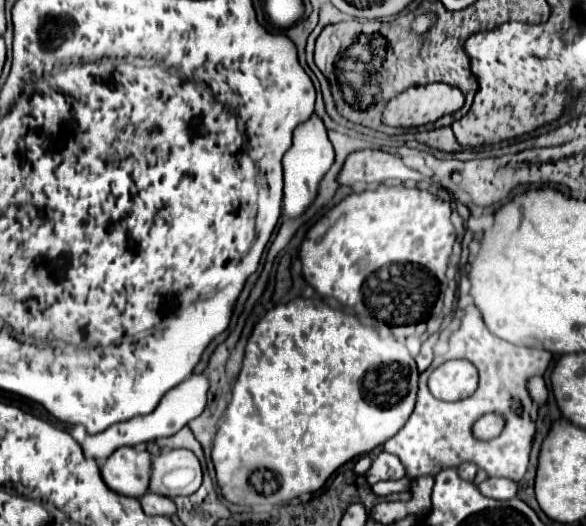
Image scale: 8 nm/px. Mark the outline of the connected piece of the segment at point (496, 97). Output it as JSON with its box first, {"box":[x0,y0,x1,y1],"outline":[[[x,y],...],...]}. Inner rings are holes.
{"box":[452,23,548,145],"outline":[[[502,23],[466,41],[466,53],[472,57],[472,73],[478,81],[478,91],[470,113],[458,121],[458,127],[452,127],[460,145],[492,145],[548,125],[548,121],[544,121],[544,105],[540,105],[540,101],[532,97],[532,89],[528,89],[528,65],[532,65],[528,53],[536,53],[536,41],[540,41],[540,23]]]}

